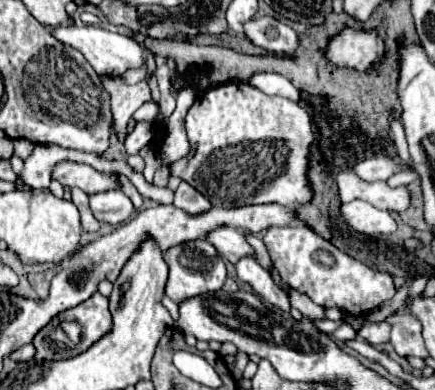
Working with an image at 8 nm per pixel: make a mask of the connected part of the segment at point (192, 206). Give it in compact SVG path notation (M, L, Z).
M181 183L179 189L175 191L175 207L181 207L183 211L195 215L195 213L201 213L201 211L207 211L211 207L211 203L197 191L193 189L189 183Z

